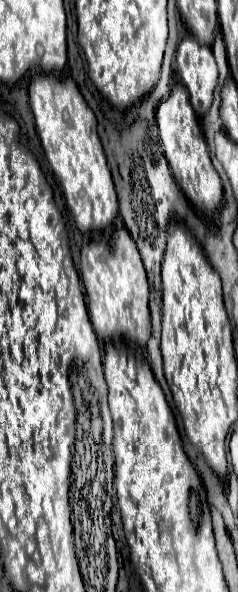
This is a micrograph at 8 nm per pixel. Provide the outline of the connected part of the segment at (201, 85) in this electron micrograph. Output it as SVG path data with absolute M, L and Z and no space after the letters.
M186 36L176 52L176 72L190 92L190 102L198 116L212 106L214 88L218 84L218 68L210 46L202 46L194 36Z

